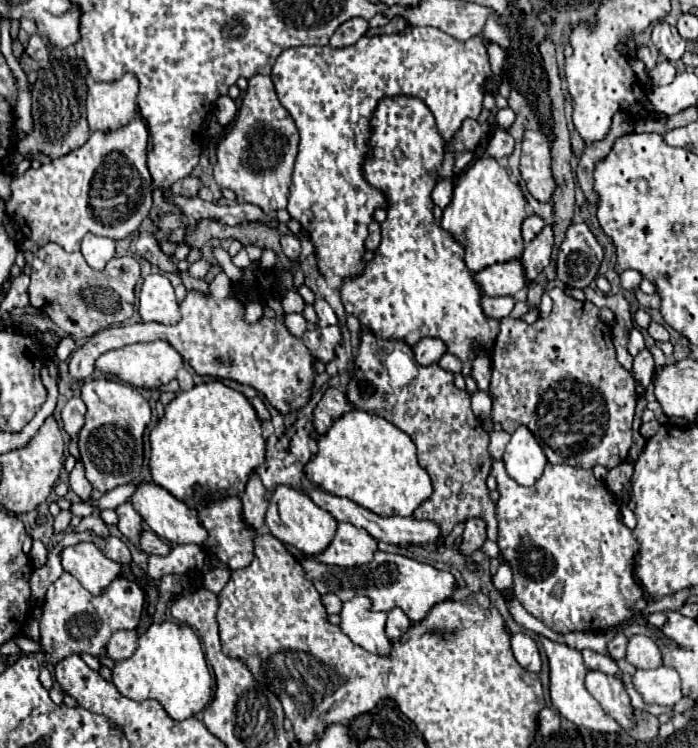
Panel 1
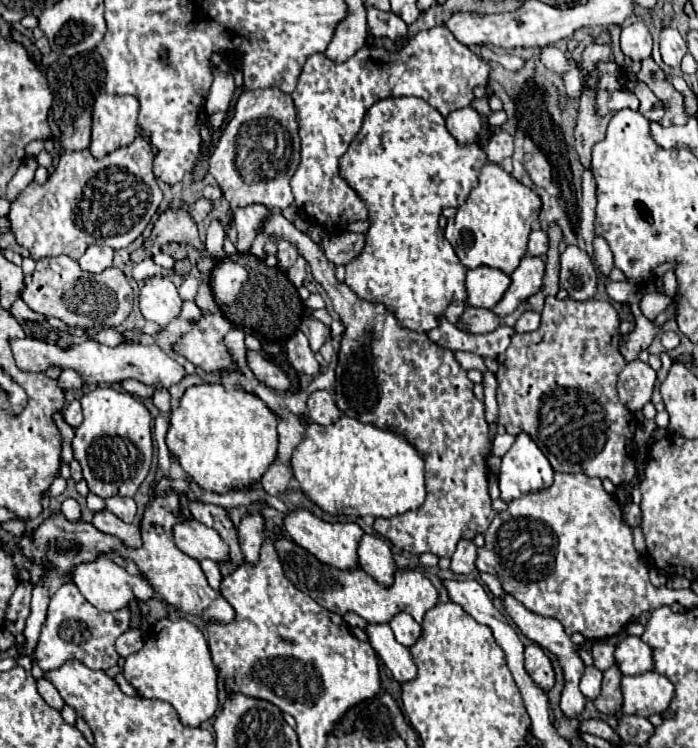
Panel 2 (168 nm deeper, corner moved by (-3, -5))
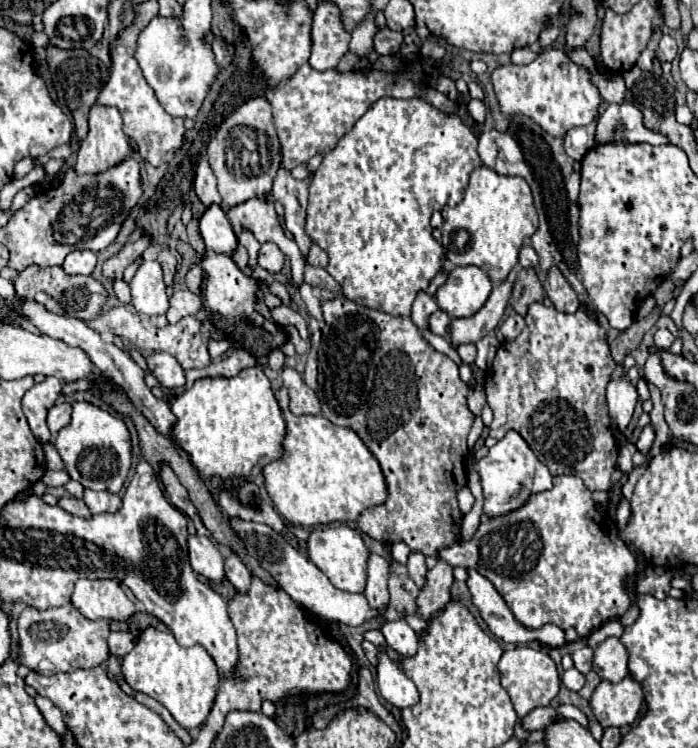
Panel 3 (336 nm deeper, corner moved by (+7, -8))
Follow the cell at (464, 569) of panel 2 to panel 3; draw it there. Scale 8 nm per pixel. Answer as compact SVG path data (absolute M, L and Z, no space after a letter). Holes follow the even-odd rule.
M442 560L436 562L434 568L426 572L426 582L420 588L420 594L416 598L418 614L424 620L436 618L444 606L450 602L450 586L452 586L452 566L444 564Z

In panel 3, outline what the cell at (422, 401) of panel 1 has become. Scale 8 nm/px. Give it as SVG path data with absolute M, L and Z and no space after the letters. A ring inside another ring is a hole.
M336 296L334 300L330 300L328 304L322 304L322 310L324 310L324 322L328 324L330 332L326 338L322 338L322 344L320 344L320 350L318 350L318 390L316 390L316 396L322 404L322 414L336 426L344 426L344 428L350 428L354 430L360 440L368 446L368 450L374 454L374 458L378 460L380 468L382 468L382 474L384 474L384 480L386 480L386 490L388 490L388 498L384 504L378 504L378 506L372 506L372 508L366 508L360 518L358 518L358 526L362 532L366 532L368 536L372 536L374 540L378 542L388 542L388 544L394 544L394 542L406 542L410 546L410 550L420 550L424 552L424 556L436 556L436 552L440 548L446 548L448 544L454 544L458 542L460 538L460 524L462 524L462 512L458 510L458 500L456 500L456 494L458 490L466 484L466 438L468 438L468 432L472 428L472 422L474 422L474 416L472 412L468 410L466 406L466 396L468 396L468 384L460 380L460 374L458 374L458 364L452 362L446 354L442 352L436 352L420 334L420 330L416 328L416 324L410 320L410 318L394 318L386 312L380 312L380 310L372 310L372 308L366 308L366 306L360 306L344 296Z

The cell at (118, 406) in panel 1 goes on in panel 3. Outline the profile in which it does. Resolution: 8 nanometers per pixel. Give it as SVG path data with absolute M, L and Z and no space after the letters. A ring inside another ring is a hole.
M76 402L72 422L58 432L54 446L64 462L64 470L84 488L120 492L124 486L130 468L130 434L126 424L110 412L88 402Z

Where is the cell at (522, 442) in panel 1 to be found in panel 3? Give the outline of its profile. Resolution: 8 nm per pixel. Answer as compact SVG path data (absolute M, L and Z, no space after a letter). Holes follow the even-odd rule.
M510 430L502 440L498 440L488 450L488 454L476 462L476 470L480 474L480 484L484 492L482 510L490 518L510 514L522 508L528 502L528 496L552 488L550 470L536 458L536 454L530 450L526 440L514 430Z

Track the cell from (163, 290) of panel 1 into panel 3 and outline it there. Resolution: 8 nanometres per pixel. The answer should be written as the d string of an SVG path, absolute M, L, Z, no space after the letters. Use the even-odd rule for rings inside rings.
M142 260L134 278L130 280L132 304L146 316L166 314L168 294L162 280L162 266L158 260Z

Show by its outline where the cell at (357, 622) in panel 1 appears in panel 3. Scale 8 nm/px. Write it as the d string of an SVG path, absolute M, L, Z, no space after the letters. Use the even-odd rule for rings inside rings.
M384 652L378 664L378 688L382 698L396 708L408 708L420 700L414 682Z

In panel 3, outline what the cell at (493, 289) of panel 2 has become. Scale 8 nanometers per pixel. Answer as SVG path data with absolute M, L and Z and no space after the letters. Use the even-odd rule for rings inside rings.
M456 266L436 292L436 304L450 318L466 318L476 314L488 300L492 282L488 274L476 266Z

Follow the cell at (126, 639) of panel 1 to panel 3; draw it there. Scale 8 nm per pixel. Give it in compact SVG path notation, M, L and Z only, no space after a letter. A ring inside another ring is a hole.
M110 632L108 636L108 648L114 656L122 658L126 656L136 644L136 636L132 636L130 632Z

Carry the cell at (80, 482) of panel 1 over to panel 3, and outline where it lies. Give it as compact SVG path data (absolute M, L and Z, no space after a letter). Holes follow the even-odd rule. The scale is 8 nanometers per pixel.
M46 442L42 448L44 448L44 454L46 454L46 464L48 464L48 468L50 468L50 470L62 470L64 464L62 464L60 454L56 452L54 444L52 444L52 442Z

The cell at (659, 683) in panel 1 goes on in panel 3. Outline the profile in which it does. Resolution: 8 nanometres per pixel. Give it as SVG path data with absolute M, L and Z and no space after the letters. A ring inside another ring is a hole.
M626 676L618 684L610 684L602 680L590 698L590 710L594 712L598 724L602 728L620 728L626 724L634 724L642 706L644 694L640 684Z

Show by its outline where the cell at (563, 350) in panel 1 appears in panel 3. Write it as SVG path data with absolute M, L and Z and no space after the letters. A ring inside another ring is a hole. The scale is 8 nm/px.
M532 304L528 314L526 314L526 328L520 332L520 336L512 342L506 342L498 348L496 352L496 358L494 358L494 364L492 368L486 372L486 396L488 396L488 404L494 412L494 420L490 424L490 436L500 440L506 436L508 430L516 430L526 442L528 446L534 450L534 454L538 456L538 460L554 474L574 474L574 476L580 476L586 484L588 490L610 490L620 478L622 478L622 472L618 470L616 466L616 456L618 456L618 448L616 448L616 442L614 442L614 434L612 434L612 426L610 426L610 420L608 420L608 406L606 406L606 384L610 380L610 374L612 370L616 368L614 360L612 360L612 354L608 350L608 342L606 342L606 330L594 320L588 316L588 312L584 308L578 308L578 312L574 314L562 314L558 312L554 306L546 308L544 304Z

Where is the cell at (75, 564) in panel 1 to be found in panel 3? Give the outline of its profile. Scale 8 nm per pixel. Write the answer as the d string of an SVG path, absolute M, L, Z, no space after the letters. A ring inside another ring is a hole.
M88 580L76 582L72 604L90 620L128 620L136 610L134 602L124 594L114 580Z

